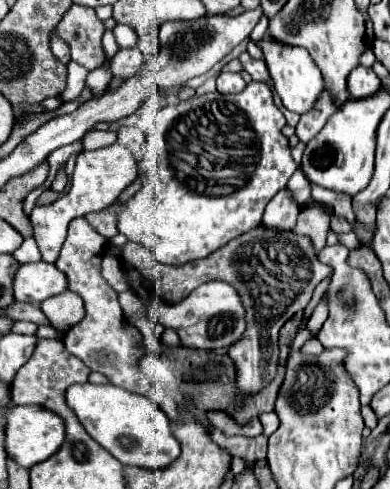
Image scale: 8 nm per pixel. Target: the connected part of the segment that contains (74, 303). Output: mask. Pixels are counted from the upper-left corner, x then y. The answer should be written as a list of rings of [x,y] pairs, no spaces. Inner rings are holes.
[[[66,289],[60,295],[46,299],[42,303],[42,311],[50,319],[52,327],[64,333],[84,319],[84,301],[78,293]]]

